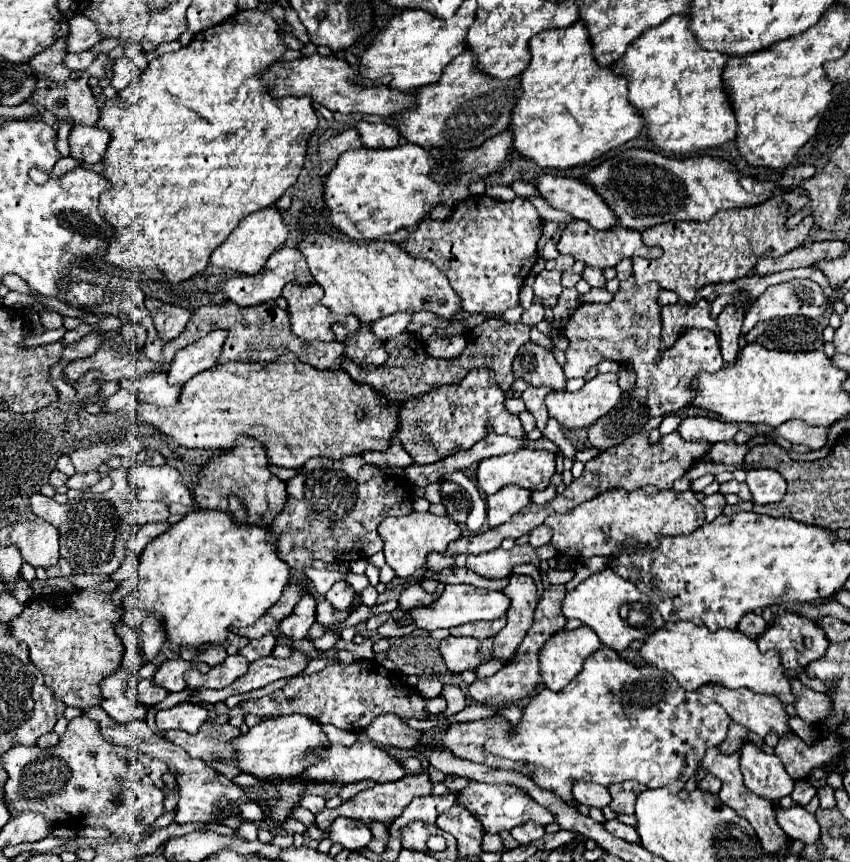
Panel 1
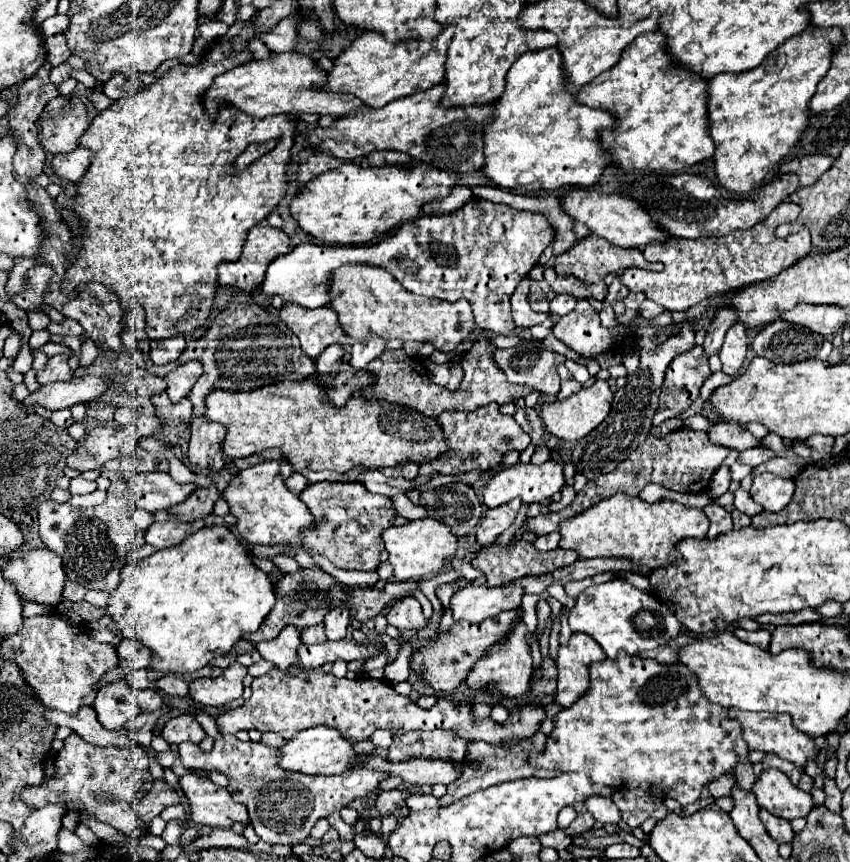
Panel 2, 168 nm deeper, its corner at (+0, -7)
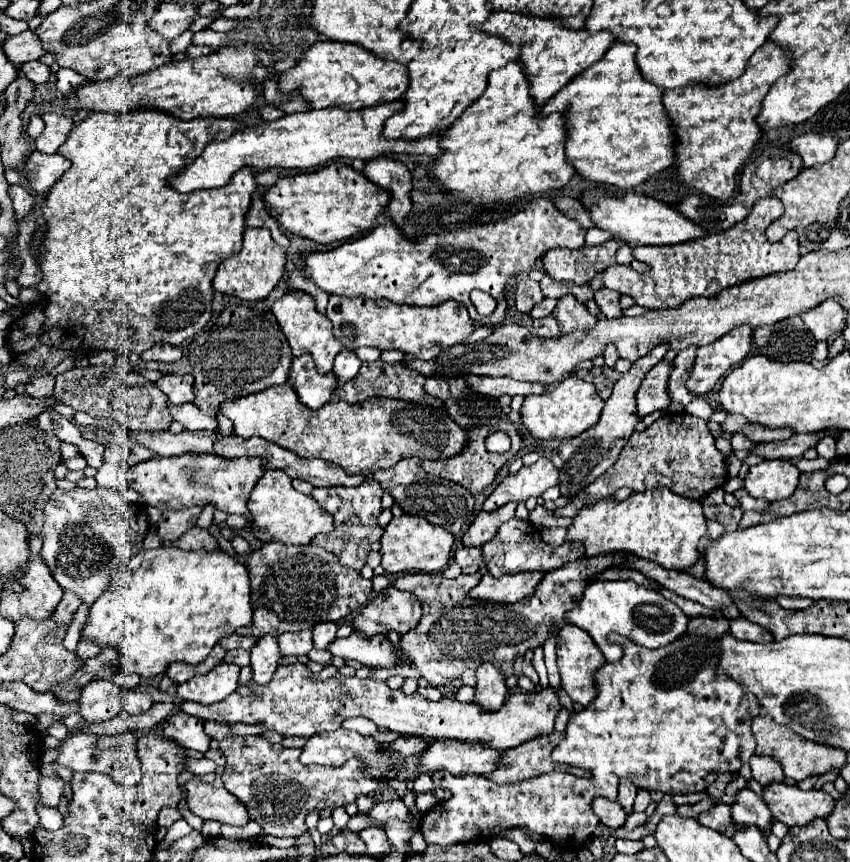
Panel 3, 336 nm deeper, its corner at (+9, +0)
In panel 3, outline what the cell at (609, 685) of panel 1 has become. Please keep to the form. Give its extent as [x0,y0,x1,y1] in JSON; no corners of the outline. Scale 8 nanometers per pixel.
[552,634,760,794]

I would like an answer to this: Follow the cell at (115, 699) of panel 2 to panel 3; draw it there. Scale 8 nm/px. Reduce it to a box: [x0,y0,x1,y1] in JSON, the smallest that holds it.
[78,680,122,722]

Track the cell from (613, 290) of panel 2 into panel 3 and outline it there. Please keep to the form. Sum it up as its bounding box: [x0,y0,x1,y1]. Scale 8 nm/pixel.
[594,288,622,318]

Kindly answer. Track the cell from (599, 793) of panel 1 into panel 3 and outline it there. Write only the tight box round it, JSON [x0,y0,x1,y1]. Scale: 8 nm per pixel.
[592,798,628,830]

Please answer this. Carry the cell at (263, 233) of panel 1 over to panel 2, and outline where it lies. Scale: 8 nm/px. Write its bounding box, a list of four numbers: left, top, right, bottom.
[217,223,291,291]

